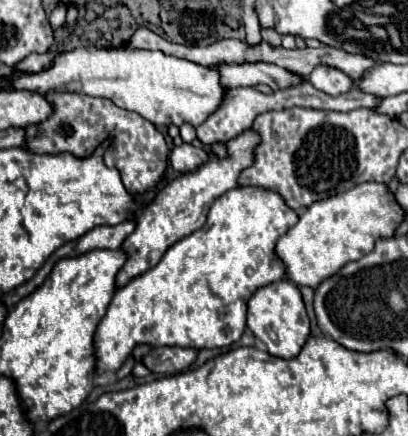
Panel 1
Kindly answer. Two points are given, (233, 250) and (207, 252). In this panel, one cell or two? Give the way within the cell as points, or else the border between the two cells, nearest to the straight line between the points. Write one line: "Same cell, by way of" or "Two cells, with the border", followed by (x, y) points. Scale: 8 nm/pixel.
Same cell, by way of (223, 264)

